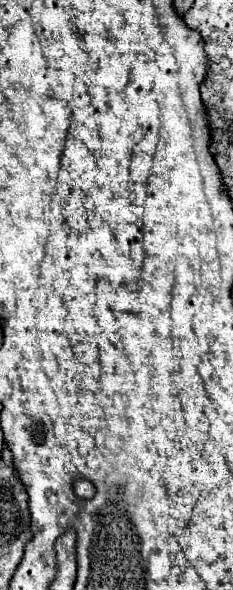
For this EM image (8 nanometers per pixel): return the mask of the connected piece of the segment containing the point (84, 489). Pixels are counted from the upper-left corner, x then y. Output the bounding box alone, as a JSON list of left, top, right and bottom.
[74,478,96,500]

